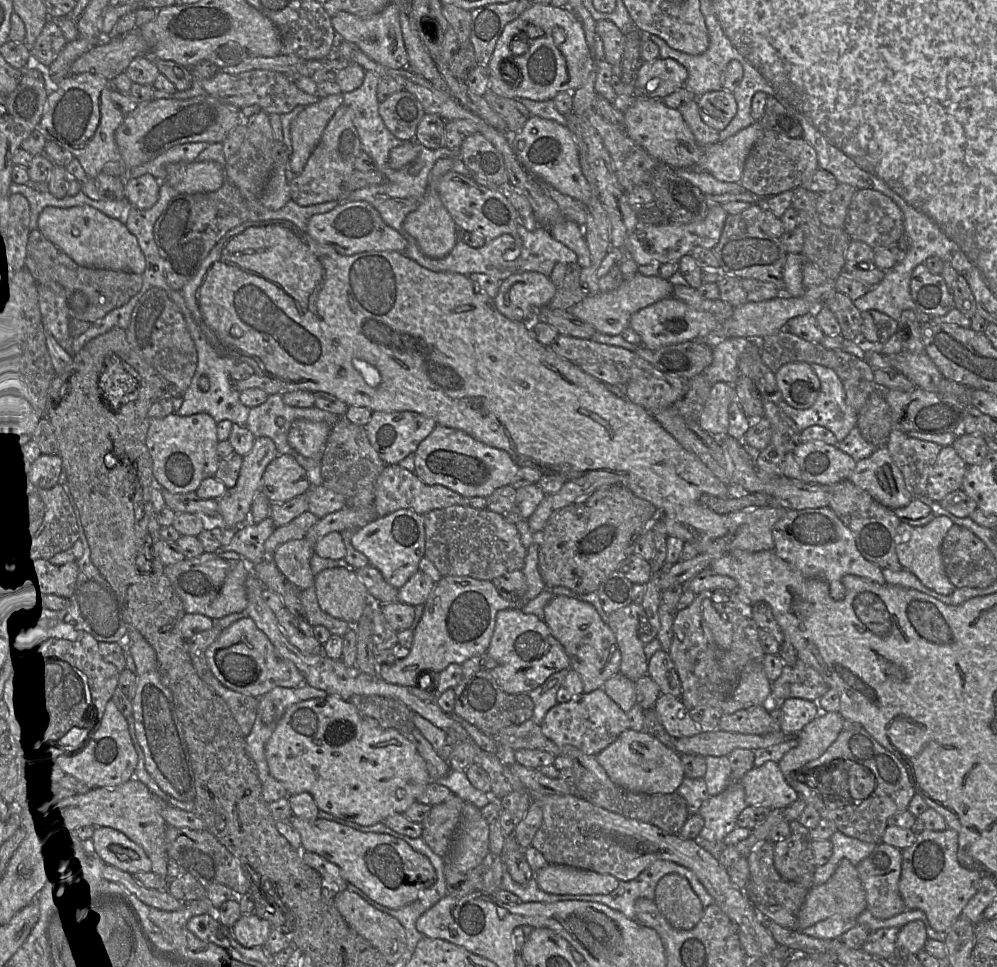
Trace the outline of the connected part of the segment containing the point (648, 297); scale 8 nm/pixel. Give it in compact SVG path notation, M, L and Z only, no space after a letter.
M635 273L631 278L625 278L618 288L607 293L597 293L586 297L571 306L567 311L576 318L594 326L597 332L607 335L619 335L629 326L631 316L646 306L659 300L671 297L674 286L666 279L655 276L644 276Z

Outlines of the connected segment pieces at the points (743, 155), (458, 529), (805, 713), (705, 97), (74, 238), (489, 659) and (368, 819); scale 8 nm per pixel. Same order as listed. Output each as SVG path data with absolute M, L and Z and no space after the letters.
M637 96L634 104L623 114L625 133L661 163L674 169L707 172L717 180L729 183L740 183L746 159L764 131L759 122L754 122L724 141L701 146L679 110L666 106L662 100Z
M451 505L435 509L423 515L425 529L425 554L442 576L468 576L492 581L508 572L522 570L527 549L522 545L520 534L514 523L499 513L486 508L476 509Z
M788 698L782 703L781 731L785 735L797 734L819 715L818 701Z
M725 89L706 92L696 101L702 120L717 131L725 129L737 113L734 93Z
M91 206L46 208L38 217L37 230L47 241L79 266L140 275L145 271L145 257L136 237L128 231L123 223Z
M508 608L496 614L494 631L486 651L485 669L504 692L528 693L542 685L552 674L570 669L570 659L544 621L521 609Z
M327 695L323 698L312 698L291 705L285 711L282 718L277 721L275 730L265 745L265 756L270 775L285 787L289 795L307 792L313 797L320 810L361 826L371 826L384 821L393 814L403 814L413 803L417 802L418 797L431 782L425 761L412 742L394 728L381 727L375 719L363 715L357 707L348 700L343 700L340 697L331 695Z

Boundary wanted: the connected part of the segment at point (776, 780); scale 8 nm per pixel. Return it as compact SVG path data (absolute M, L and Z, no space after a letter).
M775 761L753 767L740 782L744 786L747 805L785 809L799 798Z

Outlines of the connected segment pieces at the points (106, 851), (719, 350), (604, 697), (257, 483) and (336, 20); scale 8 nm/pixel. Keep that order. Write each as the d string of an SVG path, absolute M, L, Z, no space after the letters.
M95 828L90 841L94 852L108 865L130 874L151 871L151 860L143 848L118 830Z
M742 337L711 340L713 361L701 374L710 384L725 382L734 385L739 377L739 357L752 341Z
M600 688L557 703L546 713L540 727L558 746L571 745L587 755L596 756L629 729L629 721L626 713Z
M255 438L251 451L243 456L237 483L219 498L219 513L227 528L239 529L247 524L253 499L261 490L263 473L278 455L271 438Z
M390 2L382 12L366 18L340 11L331 17L331 22L339 39L354 43L373 61L392 69L408 68L409 57L403 40L399 8L394 3Z

